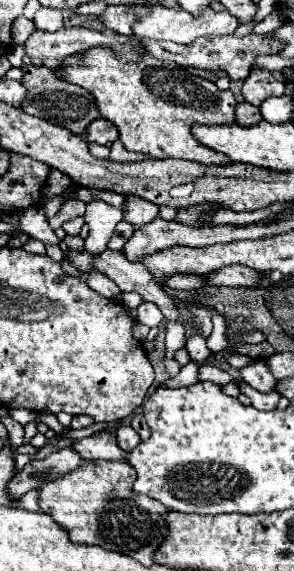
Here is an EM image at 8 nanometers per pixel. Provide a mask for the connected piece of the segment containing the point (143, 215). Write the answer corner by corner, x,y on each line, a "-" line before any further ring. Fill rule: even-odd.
128,195
128,205
126,205
126,221
130,221
136,229
146,227
148,223
152,223
152,219
156,219
156,215
160,215
160,209
154,203
148,203
140,197

